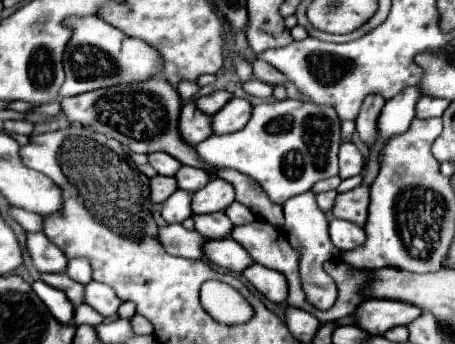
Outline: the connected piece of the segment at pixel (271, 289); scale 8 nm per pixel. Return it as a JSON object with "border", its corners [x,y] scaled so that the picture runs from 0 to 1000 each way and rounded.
{"border":[[[556,765],[556,770],[547,770],[534,788],[534,805],[569,852],[578,852],[591,875],[600,875],[600,881],[626,881],[626,869],[631,869],[631,817],[604,782],[587,782],[587,776],[569,770],[569,765]]]}

